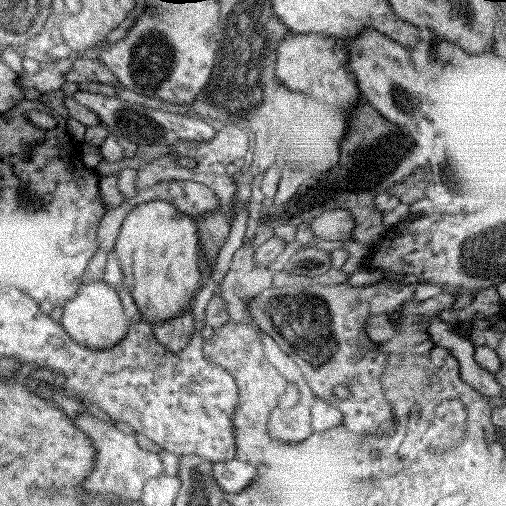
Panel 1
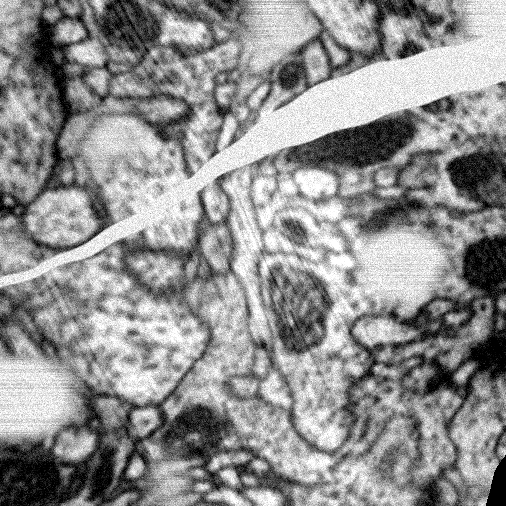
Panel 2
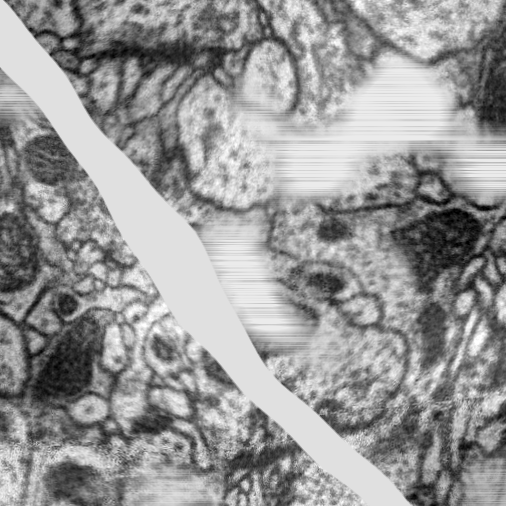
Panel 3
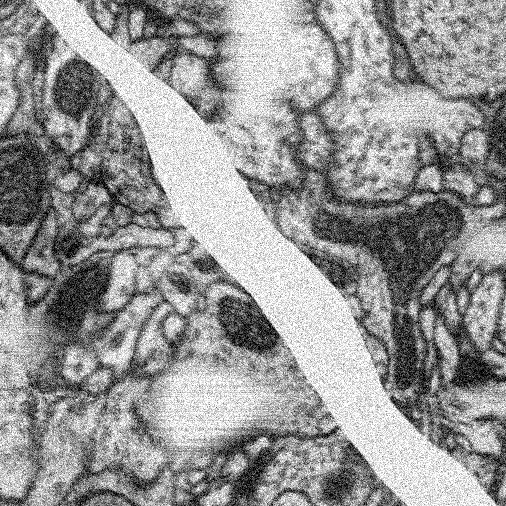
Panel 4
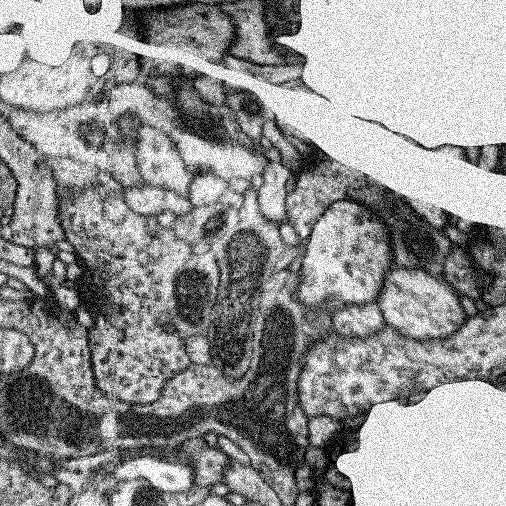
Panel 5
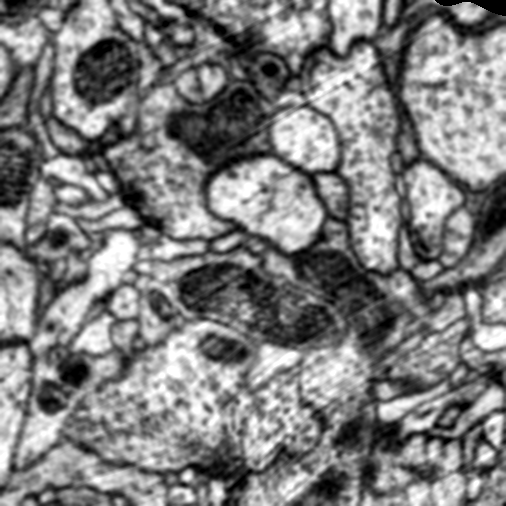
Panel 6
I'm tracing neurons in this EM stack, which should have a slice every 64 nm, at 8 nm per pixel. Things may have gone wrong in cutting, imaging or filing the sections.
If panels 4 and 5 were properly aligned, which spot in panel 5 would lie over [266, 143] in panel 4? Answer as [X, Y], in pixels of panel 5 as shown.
[349, 260]

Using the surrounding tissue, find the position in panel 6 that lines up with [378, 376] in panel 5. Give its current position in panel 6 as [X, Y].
[374, 189]

